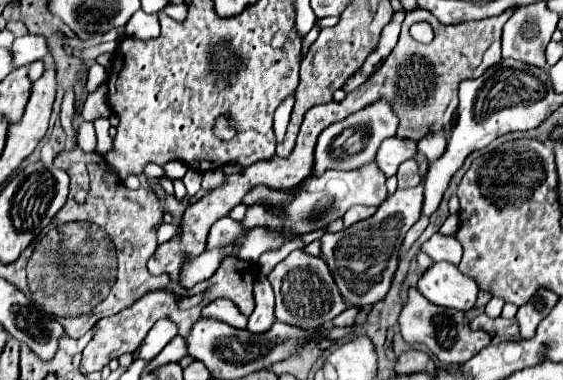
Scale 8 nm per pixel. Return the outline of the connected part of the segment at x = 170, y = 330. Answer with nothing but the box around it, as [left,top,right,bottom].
[139,318,177,362]

